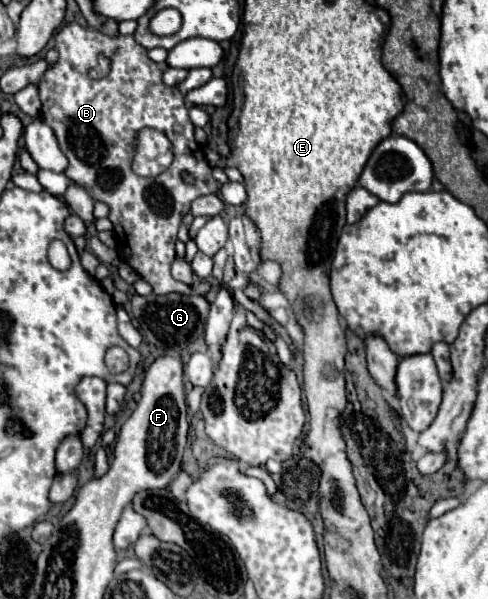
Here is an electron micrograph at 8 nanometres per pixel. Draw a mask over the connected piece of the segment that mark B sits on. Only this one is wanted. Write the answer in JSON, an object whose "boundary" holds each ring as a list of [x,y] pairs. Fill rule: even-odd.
{"boundary":[[[66,23],[60,33],[56,33],[56,49],[58,49],[58,61],[52,63],[46,73],[40,77],[38,83],[38,95],[42,101],[42,111],[40,117],[42,121],[54,131],[58,145],[62,153],[68,157],[70,165],[66,169],[66,175],[70,179],[84,187],[92,199],[104,201],[110,205],[110,221],[114,223],[114,233],[118,239],[118,253],[126,263],[134,267],[142,275],[144,281],[148,281],[158,295],[166,295],[172,291],[178,291],[182,295],[192,295],[192,289],[176,281],[170,275],[170,263],[174,261],[174,243],[176,243],[176,233],[182,223],[182,217],[190,211],[190,203],[208,193],[218,191],[218,183],[212,177],[212,169],[206,161],[206,155],[202,147],[194,139],[194,125],[188,117],[188,109],[184,103],[184,95],[178,91],[178,87],[168,87],[162,81],[162,73],[166,69],[164,63],[154,63],[148,59],[148,53],[142,45],[138,45],[130,35],[104,35],[96,29],[84,29],[78,23]],[[106,55],[110,59],[110,73],[104,79],[92,81],[88,77],[88,69],[96,65],[96,57]],[[142,127],[154,127],[156,131],[162,131],[164,135],[170,137],[174,145],[174,161],[170,169],[166,169],[158,177],[138,177],[130,169],[130,157],[132,157],[132,141],[138,129]],[[188,171],[196,177],[194,185],[186,185],[182,181],[182,173]]]}

